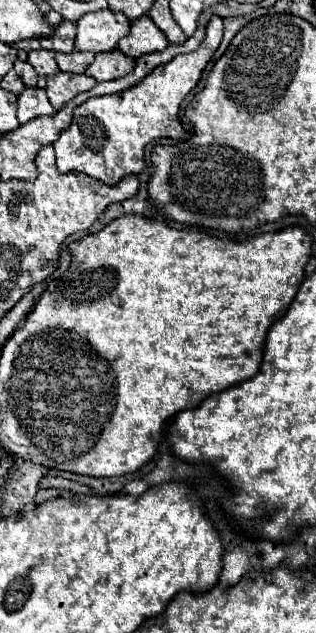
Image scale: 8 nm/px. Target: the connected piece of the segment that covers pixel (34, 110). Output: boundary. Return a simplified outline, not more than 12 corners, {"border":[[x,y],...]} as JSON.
{"border":[[24,89],[18,123],[54,115],[44,89]]}

